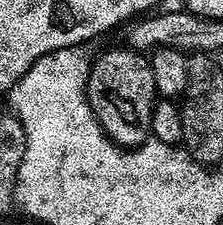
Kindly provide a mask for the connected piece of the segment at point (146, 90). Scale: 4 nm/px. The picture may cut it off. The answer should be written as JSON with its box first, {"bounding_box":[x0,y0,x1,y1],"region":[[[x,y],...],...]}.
{"bounding_box":[87,47,157,147],"region":[[[120,47],[94,58],[87,74],[87,98],[99,126],[116,145],[134,147],[148,140],[157,94],[151,62],[142,52]]]}

